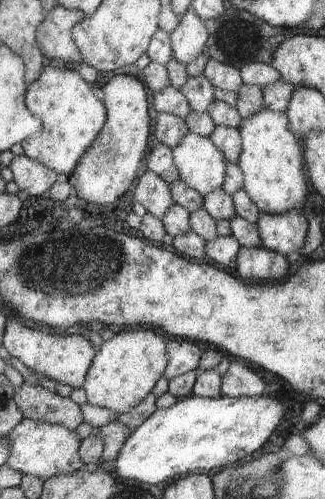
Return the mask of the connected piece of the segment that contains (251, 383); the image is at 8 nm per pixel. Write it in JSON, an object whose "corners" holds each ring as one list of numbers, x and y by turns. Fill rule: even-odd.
{"corners":[[236,360,230,363,229,369,223,376,222,391,223,395,232,398,259,397,265,391,265,382,257,371]]}

